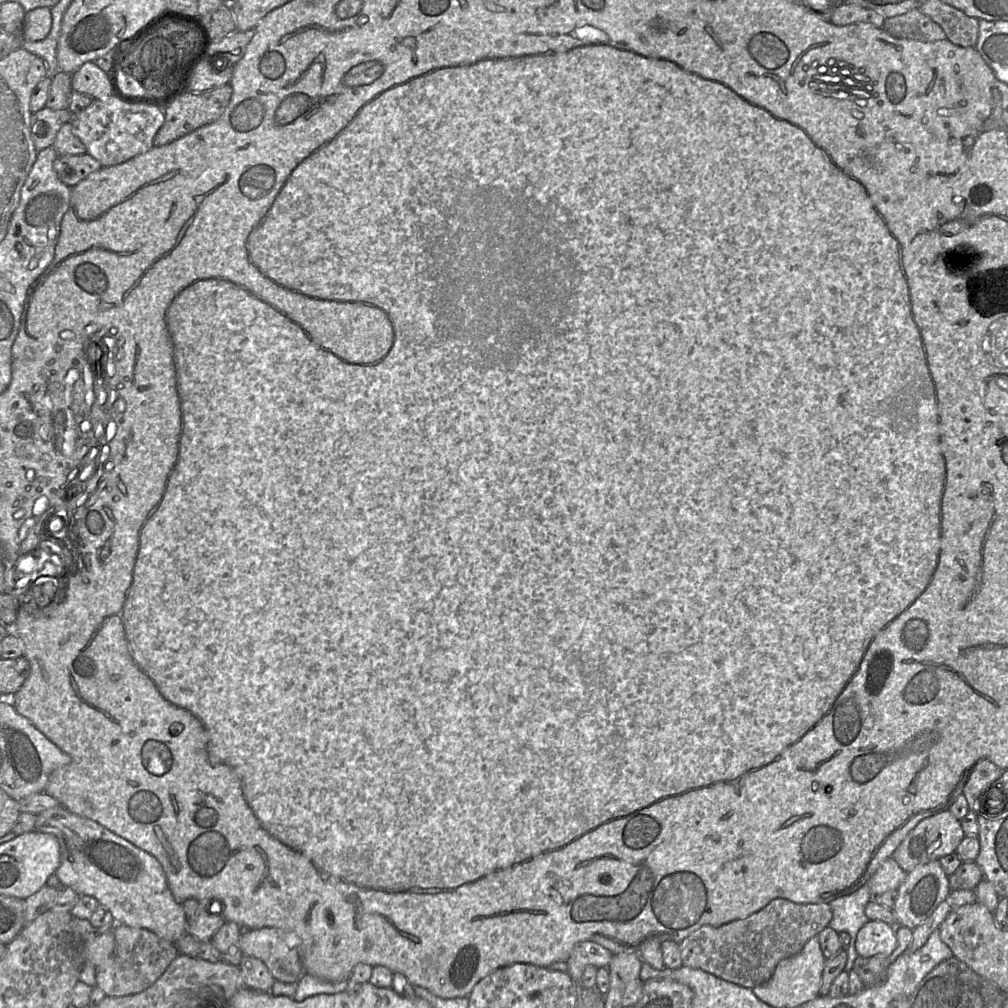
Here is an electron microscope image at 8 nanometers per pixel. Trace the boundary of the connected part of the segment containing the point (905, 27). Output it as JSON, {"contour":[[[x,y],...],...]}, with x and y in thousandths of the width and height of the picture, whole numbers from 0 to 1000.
{"contour":[[[911,8],[879,18],[876,28],[891,38],[908,39],[916,42],[939,39],[934,26]]]}

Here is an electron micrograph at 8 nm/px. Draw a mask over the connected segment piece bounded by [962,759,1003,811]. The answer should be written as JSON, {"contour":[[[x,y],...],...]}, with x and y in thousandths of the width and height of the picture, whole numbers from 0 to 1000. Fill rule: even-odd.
{"contour":[[[973,753],[965,760],[954,786],[959,793],[961,804],[968,804],[968,793],[973,799],[981,787],[988,786],[983,778],[993,771],[994,766],[992,761],[980,753]]]}

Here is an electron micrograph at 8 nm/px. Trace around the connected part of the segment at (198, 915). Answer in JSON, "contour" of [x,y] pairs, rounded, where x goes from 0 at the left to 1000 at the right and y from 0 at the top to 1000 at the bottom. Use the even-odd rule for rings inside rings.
{"contour":[[[187,892],[182,897],[185,911],[185,925],[199,934],[210,934],[213,926],[224,915],[221,909],[221,899],[217,894]]]}

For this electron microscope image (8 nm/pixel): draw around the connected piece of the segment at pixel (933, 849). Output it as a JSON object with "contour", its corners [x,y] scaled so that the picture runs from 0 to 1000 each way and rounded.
{"contour":[[[942,804],[914,813],[889,841],[885,850],[899,866],[910,859],[948,845],[956,824]]]}

